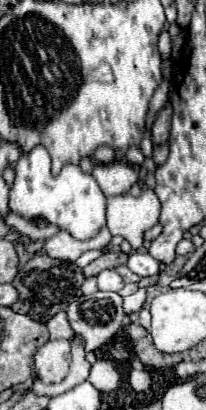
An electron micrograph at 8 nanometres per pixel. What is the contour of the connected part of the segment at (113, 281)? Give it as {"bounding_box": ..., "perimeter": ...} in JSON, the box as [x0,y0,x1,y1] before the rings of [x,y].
{"bounding_box":[98,270,124,292],"perimeter":[[[102,270],[98,274],[98,288],[118,292],[120,288],[124,288],[124,280],[114,270]]]}

